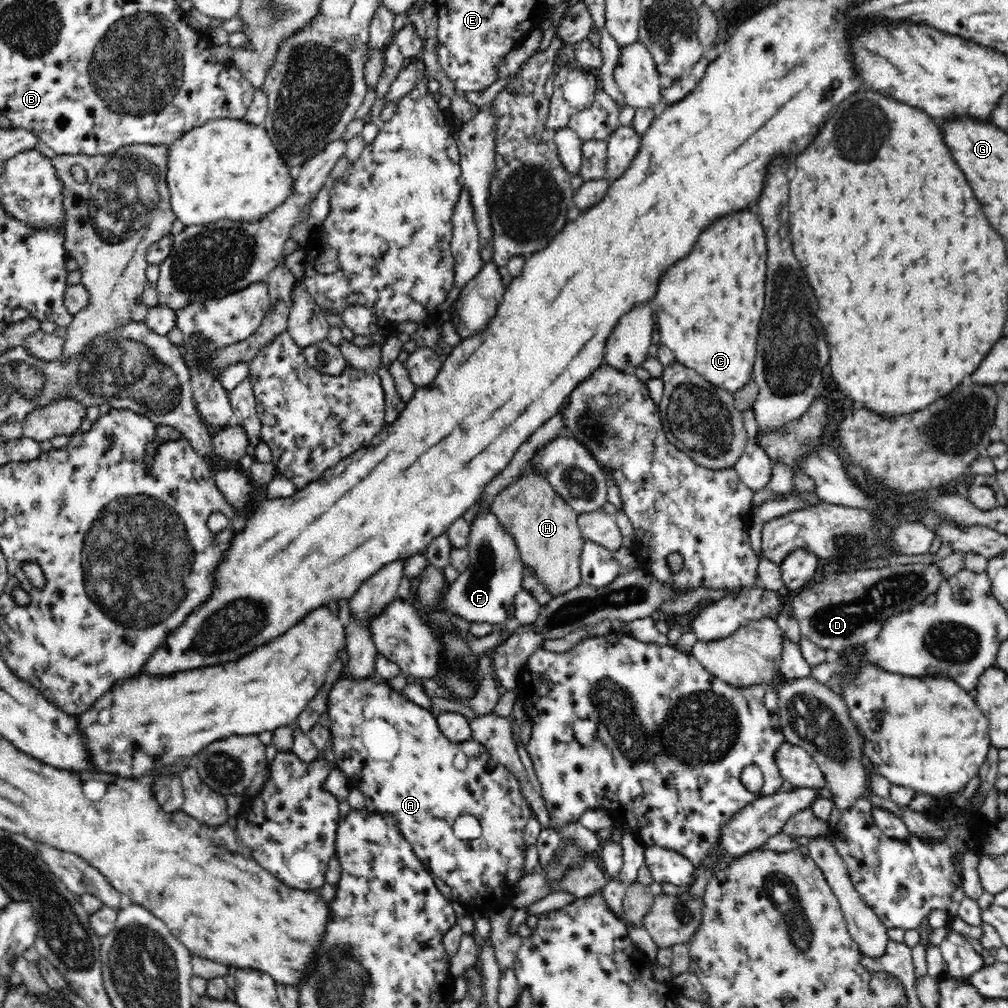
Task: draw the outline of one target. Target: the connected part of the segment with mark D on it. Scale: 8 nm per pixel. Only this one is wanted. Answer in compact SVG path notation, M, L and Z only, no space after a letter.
M894 564L892 568L842 572L836 580L824 580L792 598L786 613L798 621L802 637L808 642L842 656L848 650L861 650L872 643L890 616L908 612L924 603L943 579L934 564Z

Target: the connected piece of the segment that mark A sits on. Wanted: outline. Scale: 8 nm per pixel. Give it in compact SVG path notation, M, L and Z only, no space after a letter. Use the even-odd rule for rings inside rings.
M347 675L341 676L332 684L330 692L328 692L327 706L326 712L330 719L329 732L331 733L329 741L332 742L335 766L338 766L346 774L349 782L362 792L365 798L364 807L370 812L390 815L390 818L394 820L395 827L399 830L399 834L402 834L404 841L410 844L418 860L434 876L438 876L440 880L446 882L455 898L462 898L462 901L466 900L466 902L472 900L472 903L476 904L477 908L485 905L495 908L506 905L512 899L517 882L524 876L524 870L526 870L524 858L526 858L527 843L525 842L524 832L530 816L530 809L522 794L517 778L503 764L498 763L483 744L476 742L474 739L465 740L463 743L450 742L439 731L437 720L432 713L410 703L401 693L396 693L391 688L383 686L382 682L375 680L375 677L368 678L368 680L352 680ZM462 814L478 818L482 825L482 836L480 838L474 838L474 840L470 841L458 840L454 834L452 824Z

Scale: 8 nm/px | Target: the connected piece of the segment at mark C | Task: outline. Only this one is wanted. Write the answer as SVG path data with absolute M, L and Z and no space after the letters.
M738 212L738 216L726 216L718 220L714 228L708 228L698 240L698 248L690 252L682 264L666 271L655 302L658 332L663 345L674 354L675 360L700 373L708 382L731 393L744 388L753 378L757 354L758 320L764 306L764 278L766 274L767 246L763 228L755 214Z

